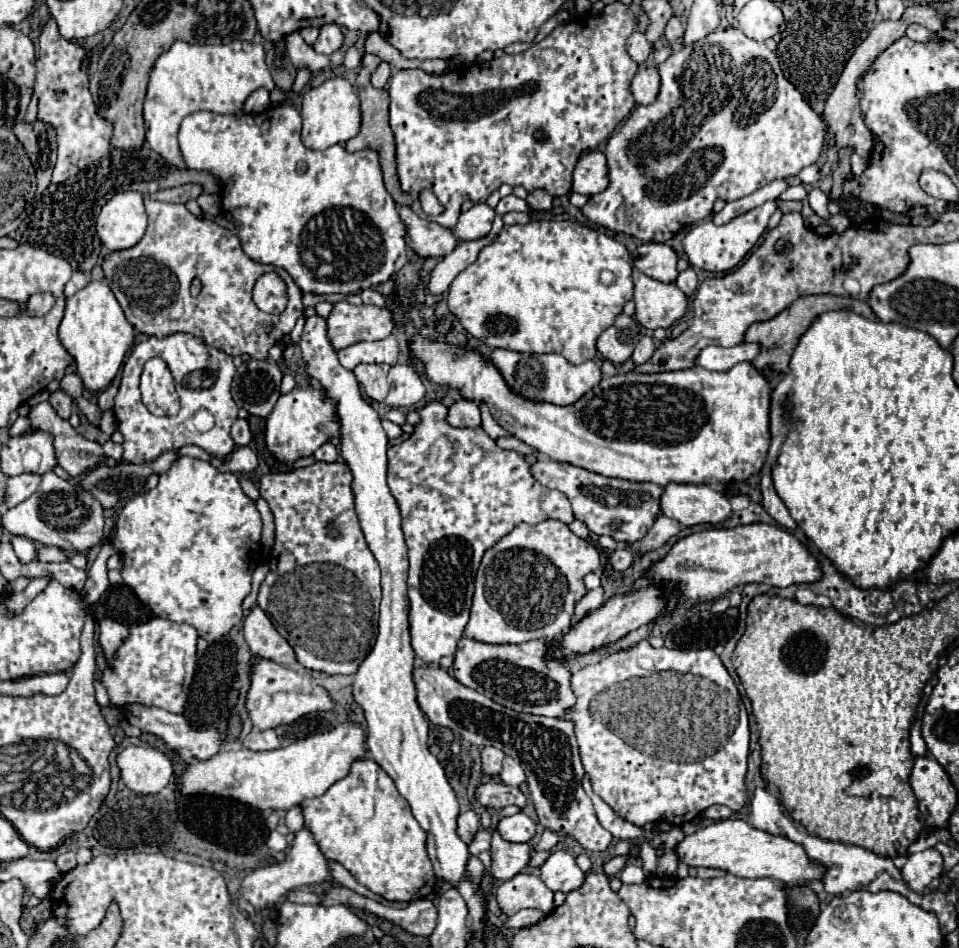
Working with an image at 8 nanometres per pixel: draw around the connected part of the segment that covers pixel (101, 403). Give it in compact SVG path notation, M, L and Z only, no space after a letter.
M111 385L98 395L97 404L102 411L113 408L115 396L118 393L118 388Z

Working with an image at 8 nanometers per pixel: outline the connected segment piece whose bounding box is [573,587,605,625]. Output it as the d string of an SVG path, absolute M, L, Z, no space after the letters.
M599 587L599 589L593 589L593 591L589 591L583 599L581 599L581 603L577 603L577 611L575 611L575 615L573 615L573 625L575 623L579 623L589 611L593 611L593 609L597 609L603 601L605 601L605 597L603 597L603 587Z

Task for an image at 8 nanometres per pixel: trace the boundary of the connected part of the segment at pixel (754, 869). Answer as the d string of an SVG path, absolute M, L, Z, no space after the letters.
M723 819L717 823L711 823L691 835L687 835L681 843L677 843L673 847L673 853L679 857L679 861L683 861L687 867L711 867L711 869L725 869L737 877L769 877L775 881L781 881L785 885L801 885L807 881L819 881L825 867L821 867L819 863L813 863L807 855L805 849L785 837L779 835L771 835L765 831L759 831L755 827L751 827L747 821L743 819Z

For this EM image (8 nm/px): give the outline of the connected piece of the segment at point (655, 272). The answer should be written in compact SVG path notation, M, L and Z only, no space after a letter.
M643 243L633 253L633 265L663 283L677 279L677 253L667 243Z

